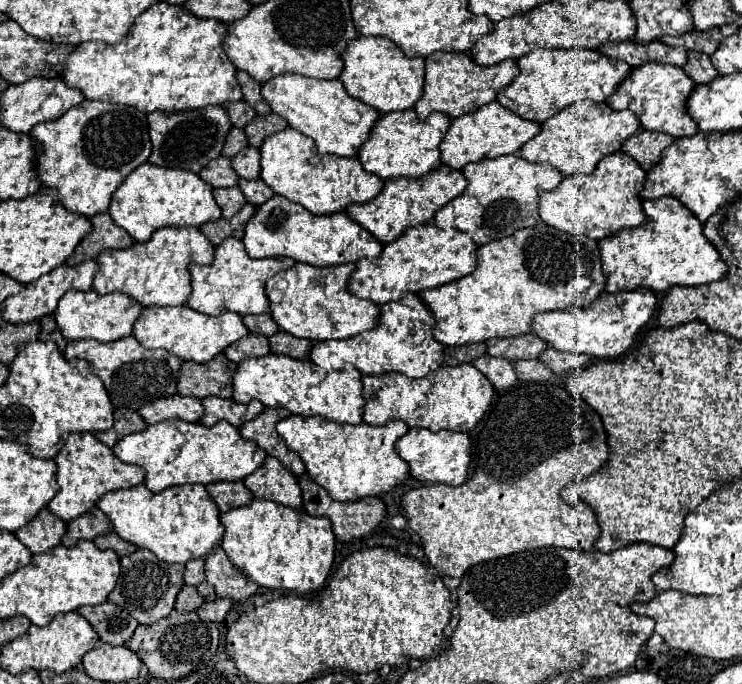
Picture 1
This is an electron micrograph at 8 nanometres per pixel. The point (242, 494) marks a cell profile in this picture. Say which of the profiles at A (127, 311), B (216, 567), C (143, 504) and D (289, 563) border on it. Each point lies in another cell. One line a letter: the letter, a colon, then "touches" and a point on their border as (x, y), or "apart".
A: apart
B: apart
C: touches (212, 499)
D: touches (238, 506)

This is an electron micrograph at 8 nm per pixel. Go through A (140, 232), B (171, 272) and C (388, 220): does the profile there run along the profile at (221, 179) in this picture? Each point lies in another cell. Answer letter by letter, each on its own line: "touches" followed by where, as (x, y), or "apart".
A: touches (205, 180)
B: apart
C: apart

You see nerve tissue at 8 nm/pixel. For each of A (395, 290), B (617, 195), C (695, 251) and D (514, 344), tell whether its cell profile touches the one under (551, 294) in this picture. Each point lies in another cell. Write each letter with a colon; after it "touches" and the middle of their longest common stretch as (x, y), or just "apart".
A: touches (458, 278)
B: touches (569, 232)
C: touches (602, 266)
D: touches (509, 337)

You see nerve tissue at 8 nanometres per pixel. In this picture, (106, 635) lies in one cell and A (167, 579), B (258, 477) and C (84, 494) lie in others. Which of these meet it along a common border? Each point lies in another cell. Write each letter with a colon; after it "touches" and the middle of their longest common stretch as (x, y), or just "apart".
A: touches (125, 610)
B: apart
C: apart

